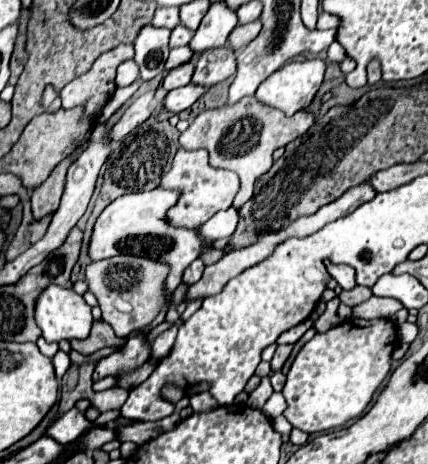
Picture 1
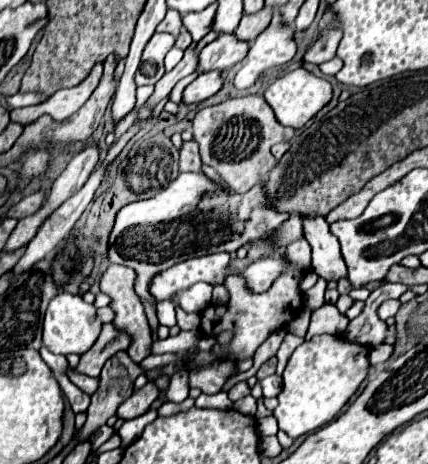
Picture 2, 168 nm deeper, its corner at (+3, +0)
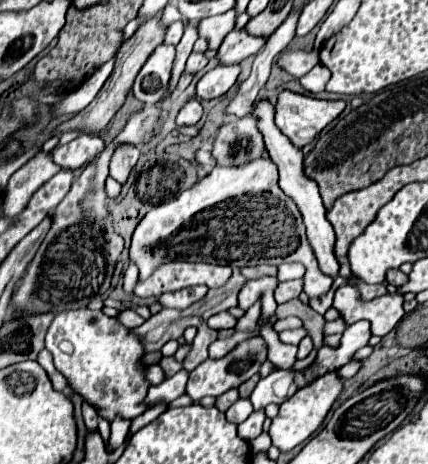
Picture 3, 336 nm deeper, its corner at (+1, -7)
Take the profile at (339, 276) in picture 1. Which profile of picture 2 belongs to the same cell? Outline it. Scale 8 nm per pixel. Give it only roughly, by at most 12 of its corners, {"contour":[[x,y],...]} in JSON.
{"contour":[[302,216],[312,270],[336,282],[346,276],[340,244],[324,216]]}

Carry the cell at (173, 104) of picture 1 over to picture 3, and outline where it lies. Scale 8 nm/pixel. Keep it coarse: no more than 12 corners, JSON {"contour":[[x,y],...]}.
{"contour":[[240,65],[208,71],[196,85],[198,99],[216,99],[234,87]]}

